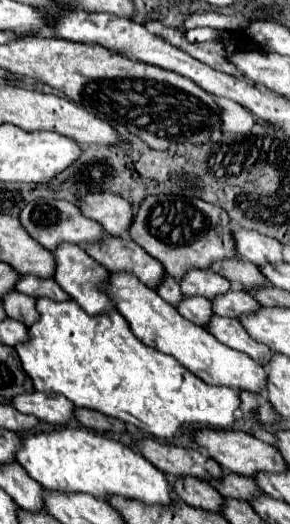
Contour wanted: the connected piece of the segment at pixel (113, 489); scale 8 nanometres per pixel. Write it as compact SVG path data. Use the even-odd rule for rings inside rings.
M60 428L48 434L30 434L22 438L22 448L16 454L18 464L40 482L46 490L64 494L90 494L102 500L122 496L138 500L146 506L168 506L176 502L176 494L164 476L142 454L124 446L118 440L92 432L88 428Z

